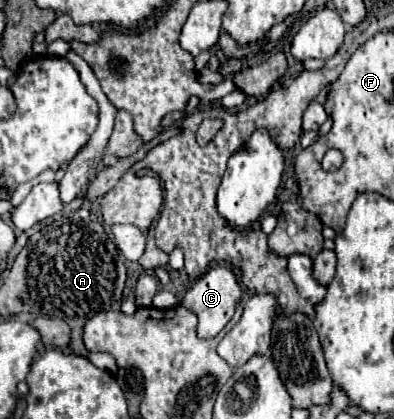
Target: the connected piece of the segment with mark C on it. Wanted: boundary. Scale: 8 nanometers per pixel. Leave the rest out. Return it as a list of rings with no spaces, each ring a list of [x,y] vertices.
[[[216,266],[216,268],[210,268],[202,278],[198,278],[194,282],[194,286],[182,296],[180,304],[198,316],[198,320],[200,320],[198,336],[200,338],[214,338],[230,322],[236,306],[244,300],[244,296],[246,296],[246,292],[238,284],[234,270],[228,266]]]

